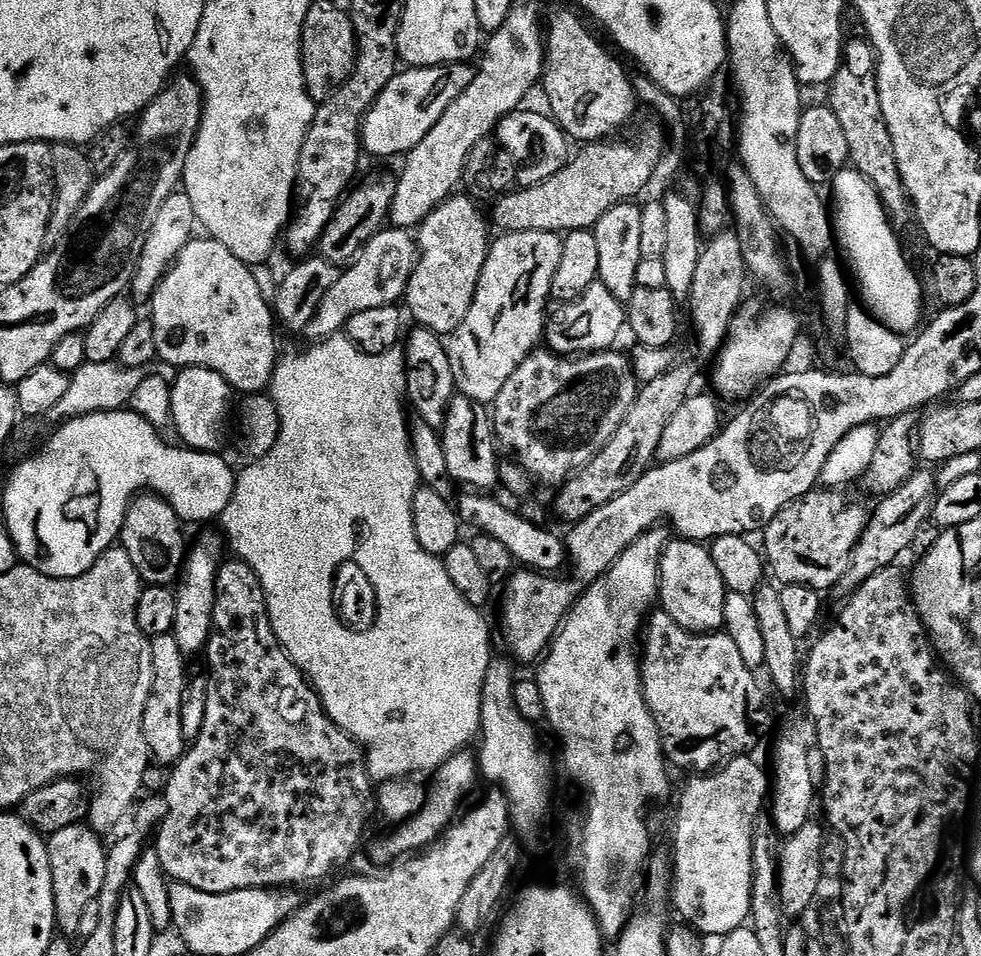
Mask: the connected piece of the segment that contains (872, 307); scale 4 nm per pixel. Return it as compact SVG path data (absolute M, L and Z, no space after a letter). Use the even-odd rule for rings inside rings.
M849 166L833 178L830 191L830 224L834 229L834 240L837 245L840 243L839 251L846 257L855 287L856 284L860 287L863 307L889 330L899 334L915 333L925 319L926 288L924 290L920 285L920 280L900 245L901 233L892 227L888 211L878 198L878 190L874 190L870 181Z

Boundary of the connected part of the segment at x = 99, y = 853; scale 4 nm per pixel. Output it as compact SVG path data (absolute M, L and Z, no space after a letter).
M83 823L66 826L58 834L47 837L48 857L50 858L50 878L54 890L54 914L57 929L72 938L77 935L79 922L86 906L97 901L102 882L106 880L106 844L91 827Z

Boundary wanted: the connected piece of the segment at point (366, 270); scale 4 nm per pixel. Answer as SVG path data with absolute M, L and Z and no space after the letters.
M385 227L368 239L367 246L364 247L356 259L341 271L340 277L330 286L326 298L318 306L318 310L307 326L304 327L303 335L309 336L309 341L319 342L328 339L330 336L343 333L347 322L354 318L354 314L359 314L361 310L374 310L377 306L399 305L404 298L404 292L408 289L408 282L416 269L418 259L418 240L407 228Z

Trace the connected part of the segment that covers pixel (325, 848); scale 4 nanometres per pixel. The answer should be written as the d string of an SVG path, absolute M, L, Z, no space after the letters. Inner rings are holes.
M239 558L225 559L221 563L219 572L217 574L216 582L216 605L213 610L212 618L212 633L208 640L206 647L206 657L208 656L208 668L212 673L207 673L206 679L208 682L208 693L206 694L206 718L202 718L202 730L196 736L196 739L187 745L186 751L179 760L176 761L172 772L168 776L168 789L162 792L164 801L166 802L166 814L164 819L158 825L158 831L154 836L154 847L158 858L162 862L162 871L168 877L169 881L185 884L186 886L194 886L194 890L206 890L206 894L226 894L230 890L246 890L247 888L267 888L269 890L279 890L285 886L300 886L296 884L312 884L315 880L320 880L323 876L328 876L332 872L332 867L335 864L344 864L356 852L356 847L360 844L360 839L364 836L364 827L368 824L368 803L373 803L374 800L374 781L368 774L368 762L364 755L364 749L356 743L352 737L348 736L336 725L330 718L330 714L326 714L326 710L320 701L320 695L316 693L316 689L312 687L304 678L304 673L301 672L292 659L286 654L286 650L278 642L278 638L272 629L272 623L268 617L268 608L264 601L264 591L262 590L262 582L258 578L258 574L254 574L254 570L244 560Z

